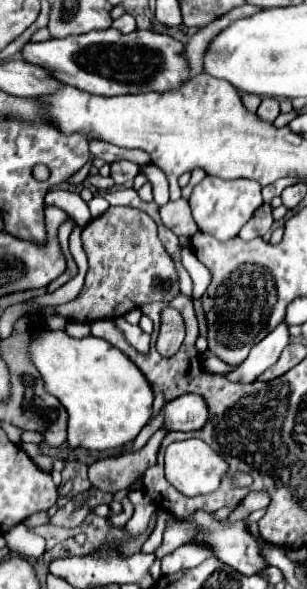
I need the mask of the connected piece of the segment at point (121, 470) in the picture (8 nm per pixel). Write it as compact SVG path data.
M157 430L145 444L145 448L141 448L139 452L125 454L119 458L103 458L91 464L89 480L93 488L101 492L111 492L111 494L119 490L127 490L133 484L133 480L139 476L139 472L145 472L149 464L151 466L155 464L157 450L165 434L167 434L165 430Z

